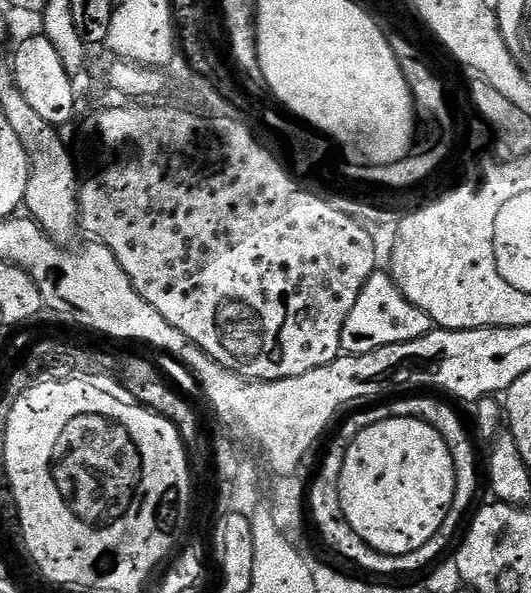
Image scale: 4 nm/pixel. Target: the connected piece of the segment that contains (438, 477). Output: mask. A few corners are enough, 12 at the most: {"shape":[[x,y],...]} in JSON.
{"shape":[[394,414],[348,441],[351,530],[419,550],[455,498],[447,442]]}

